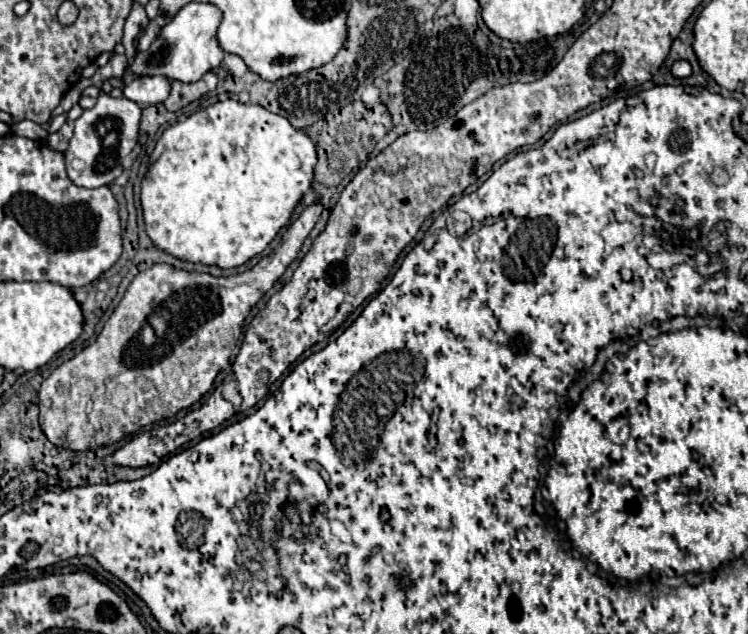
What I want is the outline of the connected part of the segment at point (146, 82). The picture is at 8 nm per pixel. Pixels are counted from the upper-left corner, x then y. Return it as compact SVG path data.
M138 77L124 87L124 97L140 107L162 103L170 93L170 83L168 77Z

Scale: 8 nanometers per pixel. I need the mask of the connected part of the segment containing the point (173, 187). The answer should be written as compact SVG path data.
M234 99L218 101L190 115L186 121L168 127L158 139L142 181L140 199L146 233L156 247L178 259L220 265L222 269L238 267L264 251L290 221L292 211L310 189L316 161L316 145L312 139L304 131L294 129L284 117L260 105L246 105Z

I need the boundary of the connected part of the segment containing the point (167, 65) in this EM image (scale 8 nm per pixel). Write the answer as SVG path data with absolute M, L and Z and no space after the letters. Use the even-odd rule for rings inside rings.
M190 1L176 13L172 23L168 23L160 31L160 35L156 37L148 51L136 53L134 61L130 63L130 71L134 75L168 75L170 79L188 83L198 81L204 73L214 71L224 59L224 51L216 39L216 29L220 21L222 11L216 5Z

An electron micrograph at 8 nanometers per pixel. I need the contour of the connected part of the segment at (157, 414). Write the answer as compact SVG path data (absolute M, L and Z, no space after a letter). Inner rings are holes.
M320 203L306 207L306 211L302 211L302 215L282 235L282 243L278 243L276 249L270 255L262 257L252 269L240 275L214 277L210 273L196 273L196 271L188 273L168 263L156 263L150 269L138 273L132 279L130 287L126 289L126 295L122 297L120 305L106 321L96 343L86 347L82 353L74 355L70 361L62 363L42 383L38 407L40 407L40 427L46 439L56 447L64 447L64 449L94 451L98 447L112 445L128 435L134 435L140 427L172 419L178 411L200 401L210 391L216 375L230 363L232 349L236 347L244 319L248 317L250 309L262 299L266 291L272 289L272 285L280 279L286 267L298 257L298 251L304 239L310 235L312 227L316 225L320 213L322 213ZM152 315L164 315L166 333L154 333L154 341L148 345L140 331L144 329L144 325L148 325Z

